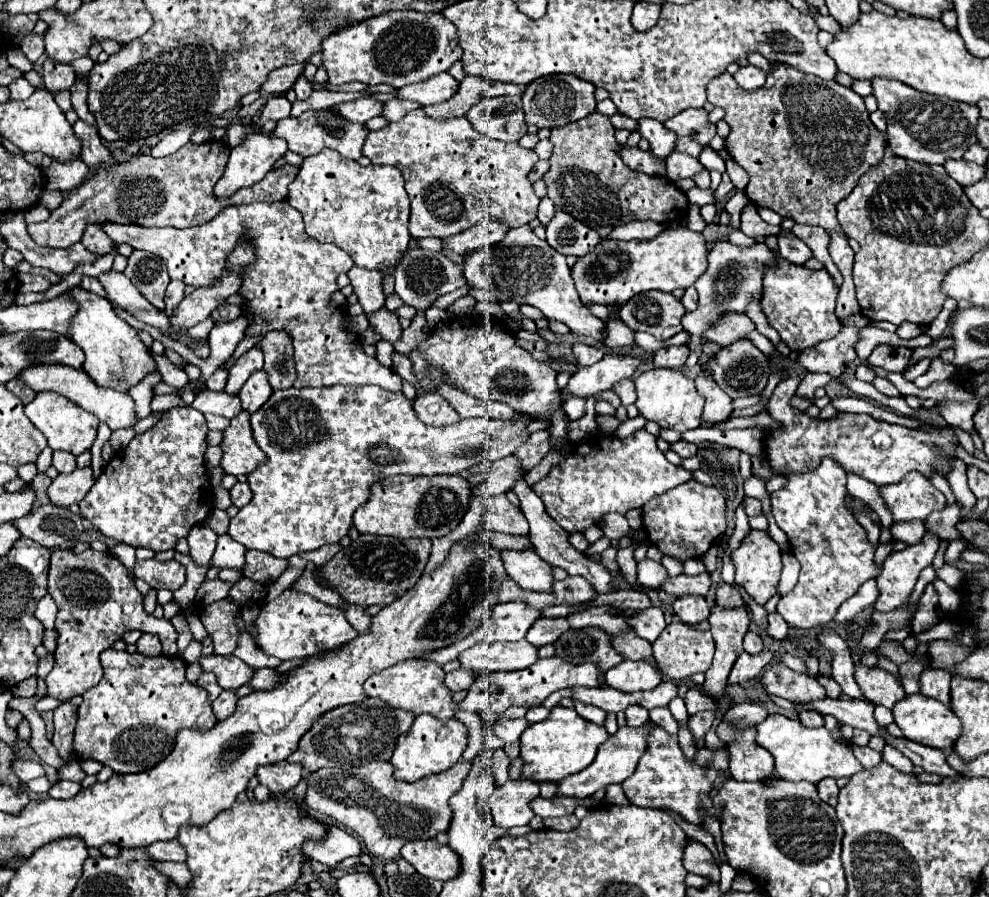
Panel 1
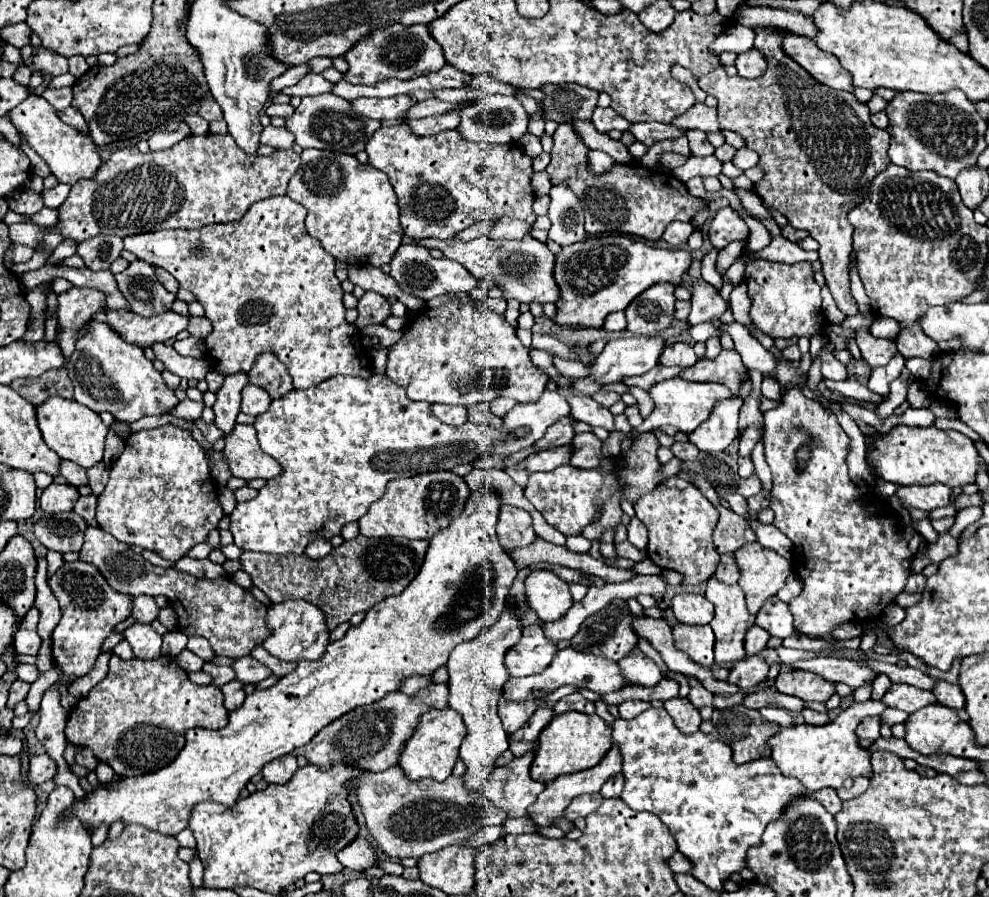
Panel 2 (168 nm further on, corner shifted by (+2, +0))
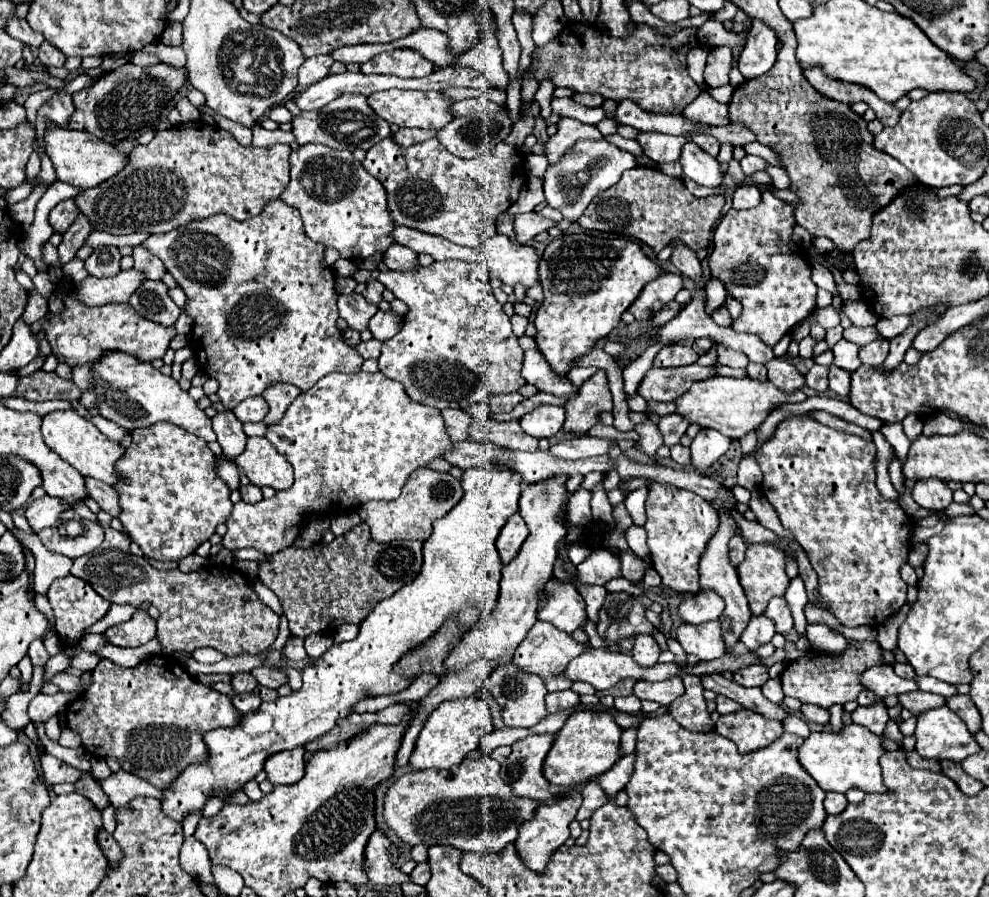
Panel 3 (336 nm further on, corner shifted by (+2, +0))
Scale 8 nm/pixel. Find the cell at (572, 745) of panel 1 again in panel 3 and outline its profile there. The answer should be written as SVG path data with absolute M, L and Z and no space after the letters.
M580 710L568 716L564 726L554 734L554 744L544 760L544 776L552 786L574 786L594 780L602 772L610 770L620 758L620 734L622 728L614 722L610 712Z

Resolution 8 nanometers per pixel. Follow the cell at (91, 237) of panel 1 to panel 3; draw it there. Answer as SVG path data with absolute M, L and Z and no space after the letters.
M98 246L86 258L86 270L90 276L114 276L120 272L120 252L116 246Z

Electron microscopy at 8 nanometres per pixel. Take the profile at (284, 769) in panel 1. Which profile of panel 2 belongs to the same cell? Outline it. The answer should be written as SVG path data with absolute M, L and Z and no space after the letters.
M286 754L282 758L276 758L272 762L268 762L262 770L262 776L268 784L286 784L298 770L296 764L296 756L294 754Z

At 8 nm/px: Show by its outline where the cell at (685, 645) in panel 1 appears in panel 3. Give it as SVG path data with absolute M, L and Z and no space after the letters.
M716 620L698 626L680 624L676 630L676 640L680 642L686 654L694 654L700 660L720 658L726 652L720 632L720 622Z

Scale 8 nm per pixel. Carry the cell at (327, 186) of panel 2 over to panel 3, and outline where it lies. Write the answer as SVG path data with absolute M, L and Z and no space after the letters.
M304 144L298 150L290 154L290 184L280 196L286 204L300 210L304 230L308 238L324 244L326 248L334 248L340 252L342 258L356 260L356 258L370 258L374 254L384 254L390 244L394 244L394 238L390 232L394 230L394 220L386 210L386 190L384 186L370 176L362 164L352 156L352 152L334 152L332 148L324 144Z

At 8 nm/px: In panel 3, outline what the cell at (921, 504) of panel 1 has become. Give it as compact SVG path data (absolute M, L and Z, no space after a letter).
M920 480L912 488L912 498L918 506L930 508L930 510L944 510L952 502L952 490L942 480Z

